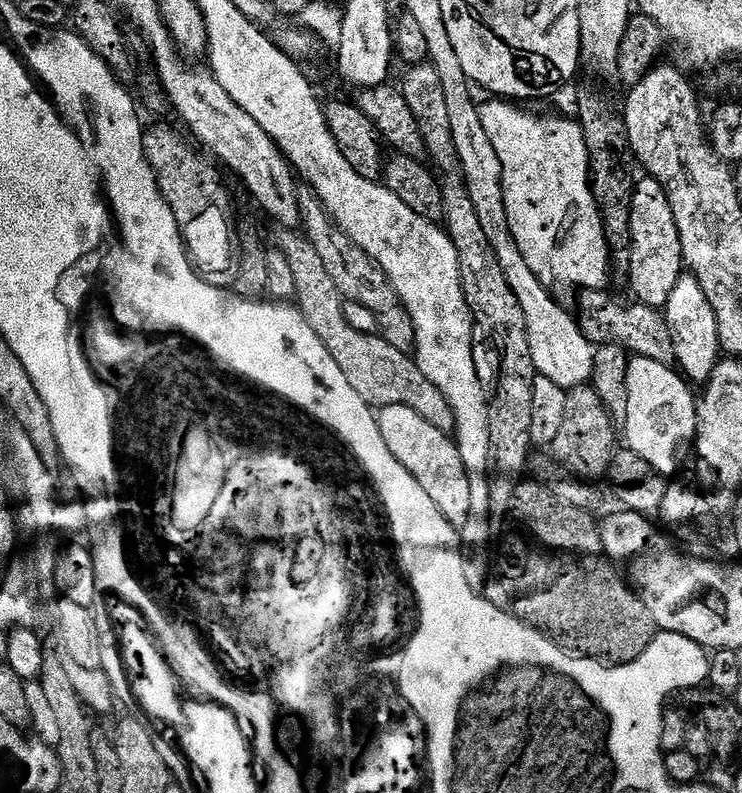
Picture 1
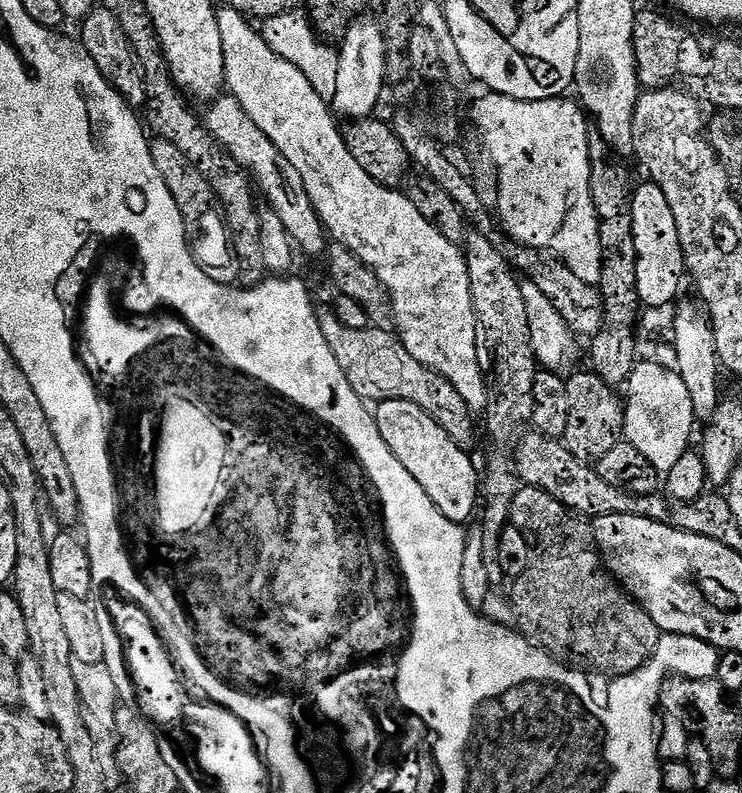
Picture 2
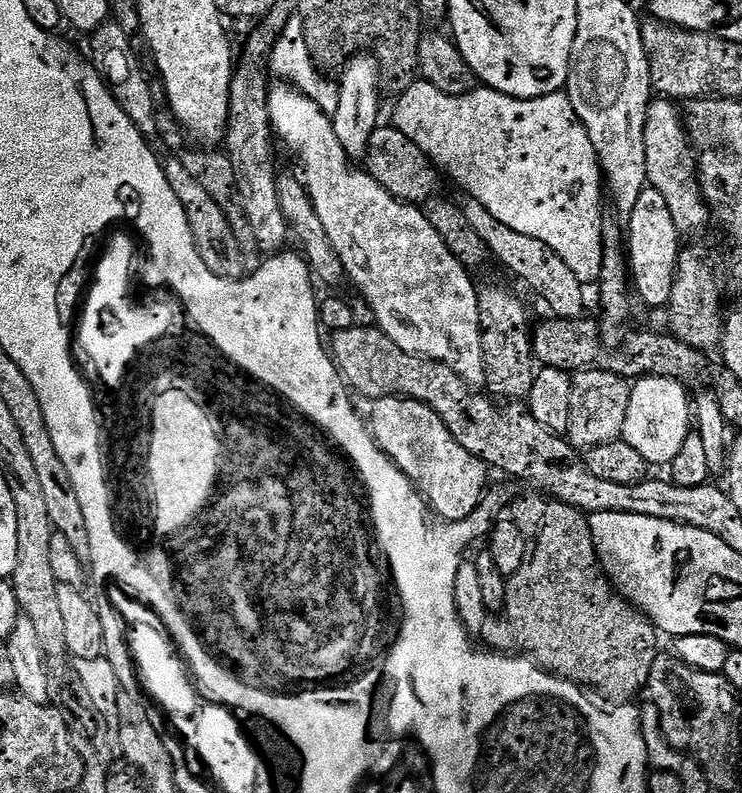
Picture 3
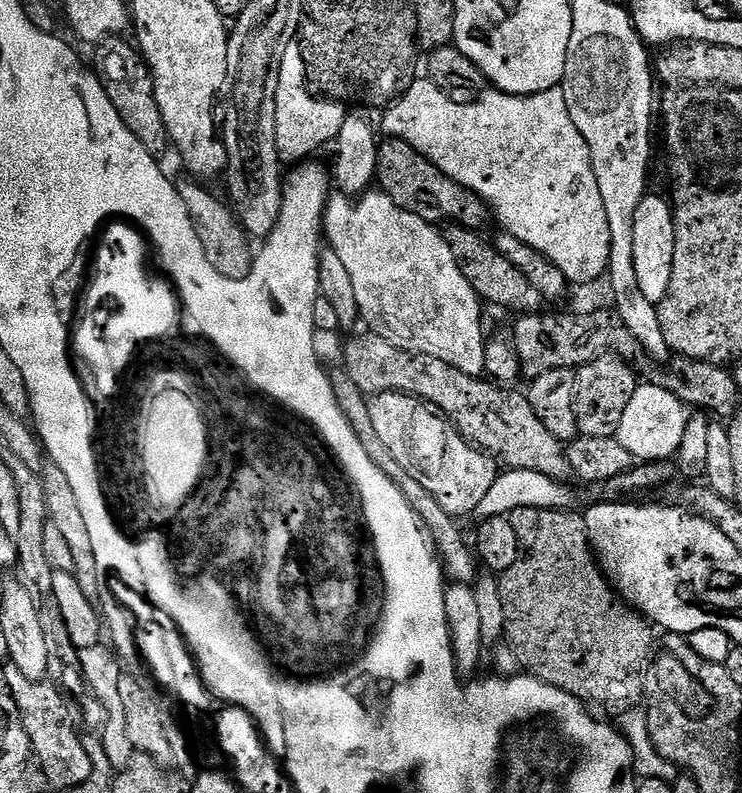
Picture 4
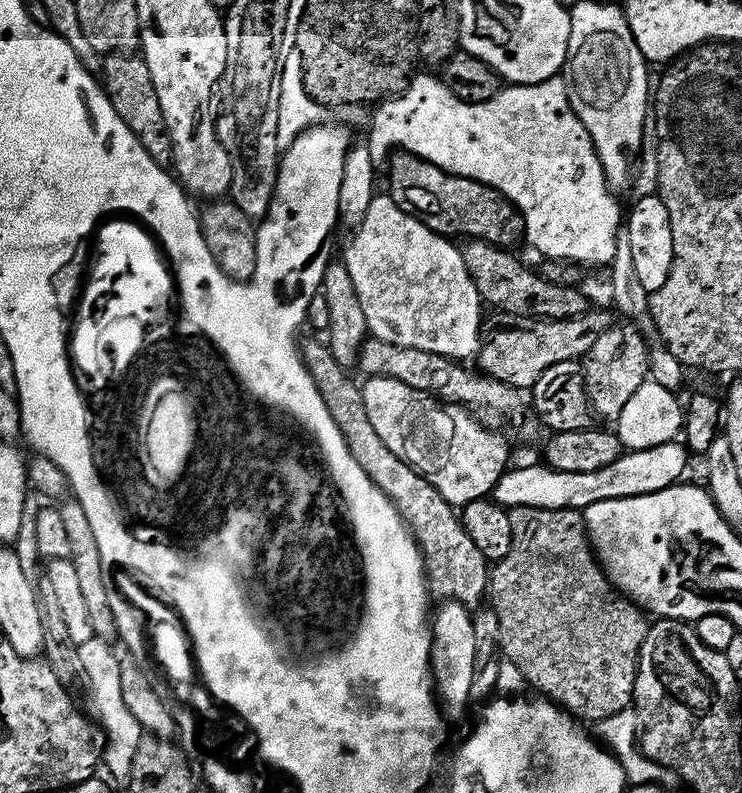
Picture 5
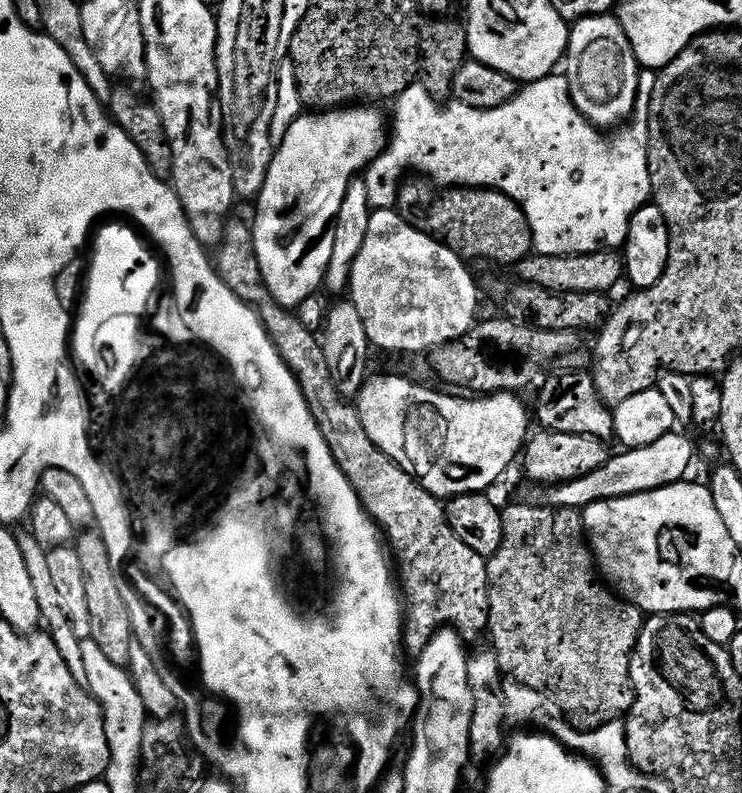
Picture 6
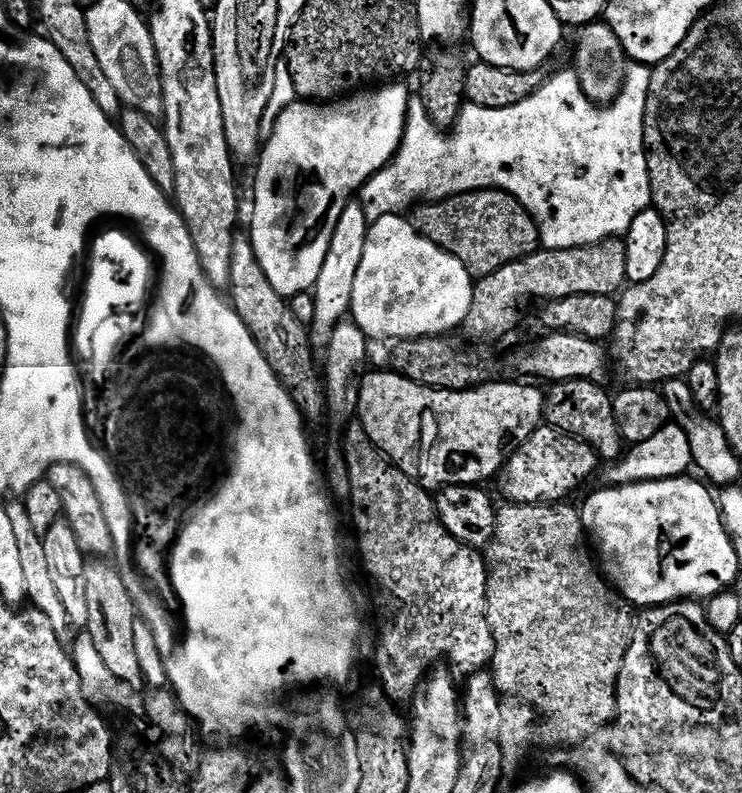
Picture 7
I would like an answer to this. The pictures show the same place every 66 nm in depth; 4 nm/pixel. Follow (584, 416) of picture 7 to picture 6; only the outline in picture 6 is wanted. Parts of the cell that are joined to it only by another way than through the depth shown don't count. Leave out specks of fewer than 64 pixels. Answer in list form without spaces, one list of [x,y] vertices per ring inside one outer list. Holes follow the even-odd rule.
[[[564,370],[561,376],[552,376],[540,388],[540,397],[534,404],[534,416],[540,419],[539,427],[550,432],[568,428],[570,434],[593,436],[608,442],[613,439],[613,409],[598,394],[596,380],[588,370]]]

